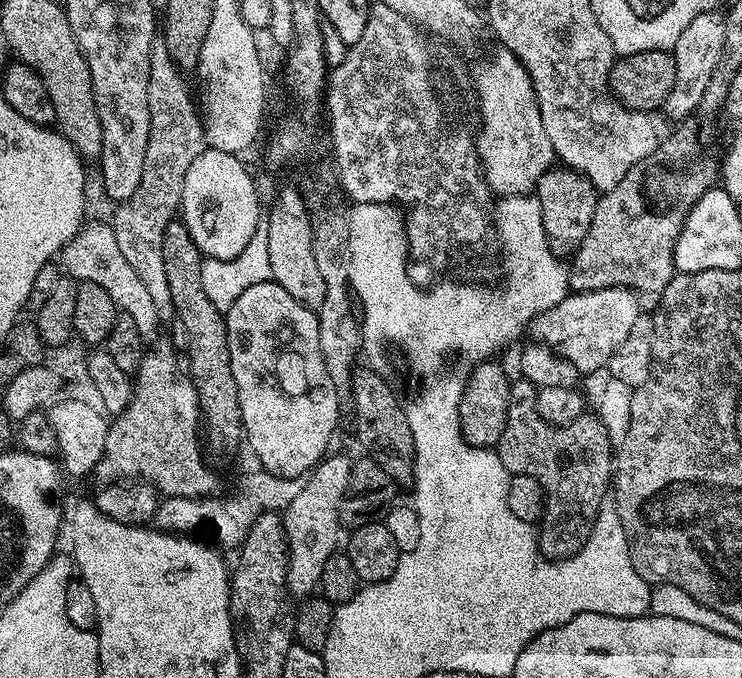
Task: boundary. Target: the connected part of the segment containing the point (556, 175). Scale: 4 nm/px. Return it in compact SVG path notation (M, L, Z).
M553 166L546 174L542 174L534 189L534 195L540 203L542 226L546 230L552 253L557 258L571 257L582 238L586 238L586 230L590 230L590 218L594 218L598 199L595 186L584 177L583 172L576 172L567 166Z

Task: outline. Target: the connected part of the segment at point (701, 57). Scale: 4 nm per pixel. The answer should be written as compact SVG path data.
M719 11L698 14L682 34L678 34L678 42L670 50L674 58L676 73L674 74L674 90L670 90L670 98L666 98L662 109L663 115L672 120L684 120L693 111L699 109L702 94L706 94L706 86L710 86L710 78L720 61L724 49L724 16Z

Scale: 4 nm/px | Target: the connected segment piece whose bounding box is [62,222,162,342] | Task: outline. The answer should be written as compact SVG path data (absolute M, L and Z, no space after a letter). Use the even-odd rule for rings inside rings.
M85 223L80 232L74 234L74 238L70 238L70 242L64 245L63 256L65 268L63 271L76 281L94 282L98 286L102 286L102 290L106 290L106 294L110 294L117 309L123 315L132 317L141 340L152 342L161 335L162 321L158 310L154 310L154 298L150 298L150 294L146 294L146 286L142 286L142 278L138 278L134 266L130 266L130 262L126 262L122 250L118 246L118 238L114 238L111 223Z

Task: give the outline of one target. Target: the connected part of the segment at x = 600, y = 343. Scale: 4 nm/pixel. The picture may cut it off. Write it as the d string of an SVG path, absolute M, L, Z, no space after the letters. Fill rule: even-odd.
M603 288L593 292L572 292L562 302L532 319L531 339L570 362L582 374L596 372L622 346L634 322L642 314L641 297L631 288Z

